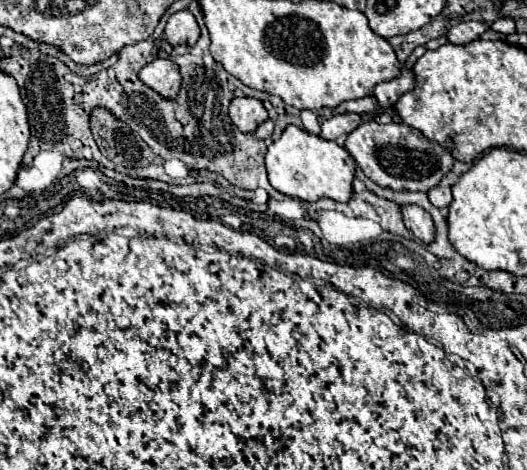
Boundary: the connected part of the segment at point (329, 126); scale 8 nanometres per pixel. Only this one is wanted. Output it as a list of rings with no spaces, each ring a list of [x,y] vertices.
[[[337,114],[337,116],[331,116],[329,120],[321,122],[319,136],[325,140],[337,140],[339,136],[353,132],[359,124],[361,124],[359,114]]]

